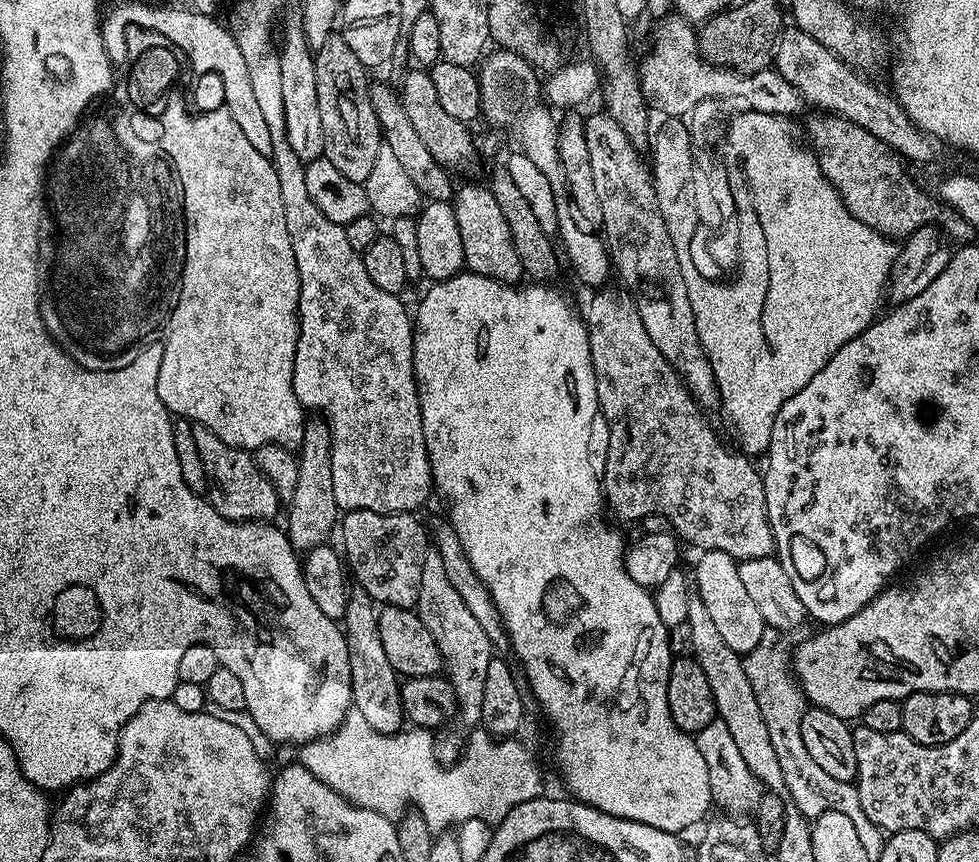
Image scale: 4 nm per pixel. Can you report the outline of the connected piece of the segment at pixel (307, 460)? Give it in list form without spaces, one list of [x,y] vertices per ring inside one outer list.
[[[310,418],[305,421],[303,438],[298,446],[298,459],[300,461],[298,485],[288,501],[286,531],[292,547],[305,552],[309,548],[325,543],[331,537],[340,518],[340,509],[333,494],[332,433],[325,419]]]

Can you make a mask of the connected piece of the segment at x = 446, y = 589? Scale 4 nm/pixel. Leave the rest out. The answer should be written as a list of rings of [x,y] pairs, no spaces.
[[[429,550],[422,562],[422,590],[418,590],[418,602],[414,611],[436,640],[443,675],[456,695],[458,720],[468,730],[475,729],[480,724],[486,666],[490,666],[494,658],[494,645],[486,630],[482,630],[478,618],[474,618],[474,614],[470,614],[470,609],[466,607],[466,602],[462,602],[462,594],[458,594],[458,590],[454,590],[454,585],[450,583],[450,578],[446,578],[442,554],[435,550]]]

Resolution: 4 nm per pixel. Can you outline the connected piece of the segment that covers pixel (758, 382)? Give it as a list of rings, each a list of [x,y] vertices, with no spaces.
[[[740,110],[728,121],[728,137],[724,140],[728,189],[724,196],[706,173],[696,172],[692,161],[694,143],[687,123],[680,118],[665,119],[657,132],[655,129],[656,153],[650,175],[682,266],[682,278],[686,278],[698,338],[712,364],[722,408],[724,404],[725,414],[736,427],[739,447],[756,458],[759,452],[768,451],[778,410],[830,362],[837,350],[877,319],[876,307],[896,267],[898,248],[889,237],[867,228],[850,214],[822,174],[815,155],[796,141],[785,117]]]

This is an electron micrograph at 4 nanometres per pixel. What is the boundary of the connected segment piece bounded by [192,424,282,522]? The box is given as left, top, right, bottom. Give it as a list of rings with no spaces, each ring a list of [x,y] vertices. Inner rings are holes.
[[[192,425],[194,446],[198,446],[198,458],[206,470],[208,491],[206,499],[212,509],[222,514],[227,520],[237,522],[268,522],[273,519],[279,508],[282,508],[280,495],[270,486],[270,482],[258,470],[255,459],[245,449],[235,448],[222,438],[218,438],[206,426]]]

